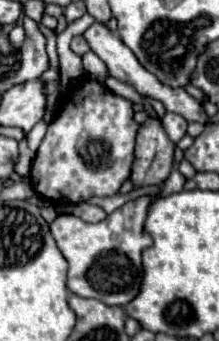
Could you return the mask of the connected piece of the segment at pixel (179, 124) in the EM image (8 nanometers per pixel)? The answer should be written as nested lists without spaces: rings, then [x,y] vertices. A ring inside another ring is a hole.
[[[166,111],[166,115],[162,117],[162,125],[164,125],[172,143],[178,143],[186,135],[186,119],[182,115]]]

